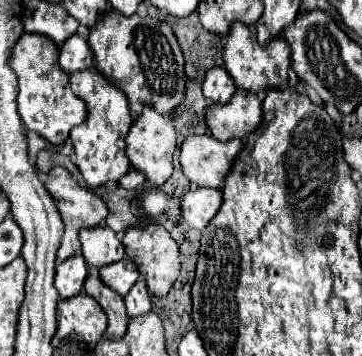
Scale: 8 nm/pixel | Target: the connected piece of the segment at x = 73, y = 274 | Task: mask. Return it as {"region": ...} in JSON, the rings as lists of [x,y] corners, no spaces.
{"region":[[[73,255],[67,261],[61,261],[57,265],[57,277],[55,277],[55,287],[61,295],[61,299],[75,297],[83,291],[83,283],[87,279],[87,263],[83,255]]]}

